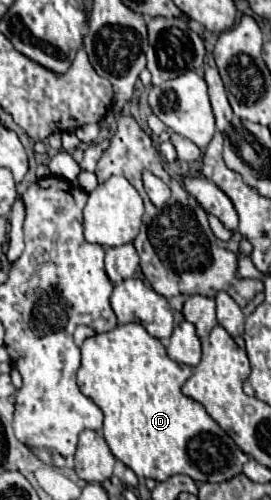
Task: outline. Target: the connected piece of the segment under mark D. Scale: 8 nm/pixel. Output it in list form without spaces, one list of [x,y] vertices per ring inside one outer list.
[[[140,323],[116,325],[106,333],[96,333],[88,337],[82,345],[82,367],[78,371],[78,387],[90,397],[104,413],[104,439],[116,459],[128,465],[138,477],[166,481],[176,473],[192,477],[196,483],[202,481],[228,481],[240,473],[242,465],[250,459],[236,445],[232,449],[232,439],[216,425],[216,421],[206,413],[202,403],[186,397],[180,389],[184,381],[192,375],[192,367],[178,365],[166,355],[166,347]]]

